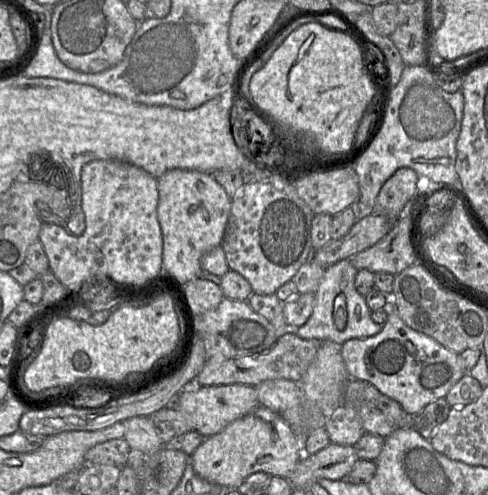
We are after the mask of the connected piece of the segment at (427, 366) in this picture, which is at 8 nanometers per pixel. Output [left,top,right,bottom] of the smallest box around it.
[341,297,469,416]

